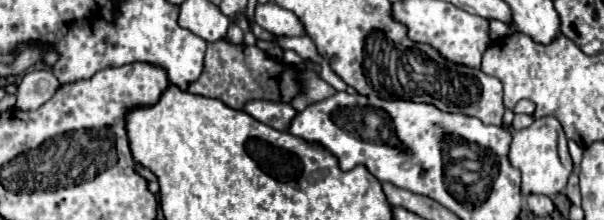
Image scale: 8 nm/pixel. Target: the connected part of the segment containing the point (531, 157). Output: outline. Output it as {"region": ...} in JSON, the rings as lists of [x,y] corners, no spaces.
{"region":[[[554,116],[536,118],[532,126],[518,130],[512,134],[512,144],[508,152],[508,160],[522,174],[522,194],[544,194],[554,198],[558,192],[566,188],[568,176],[572,174],[572,158],[568,154],[566,136],[560,122]]]}

